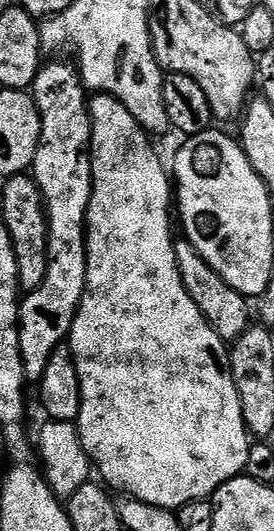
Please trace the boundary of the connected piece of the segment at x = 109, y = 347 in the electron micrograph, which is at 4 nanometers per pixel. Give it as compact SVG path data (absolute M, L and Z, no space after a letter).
M96 95L91 98L92 115L92 194L88 204L86 232L88 235L88 270L86 271L86 287L69 333L67 344L72 350L72 358L78 371L80 384L80 415L78 428L80 438L89 462L100 472L99 480L109 490L120 495L138 499L142 503L150 503L154 507L178 510L191 501L209 500L226 482L241 476L246 467L246 459L250 448L250 434L244 416L238 391L234 387L234 379L230 368L230 349L210 327L204 312L190 299L190 291L182 283L182 275L176 262L176 241L172 237L174 229L174 185L170 175L164 171L156 149L151 145L149 134L140 128L140 124L126 111L126 107L118 99L107 95Z

